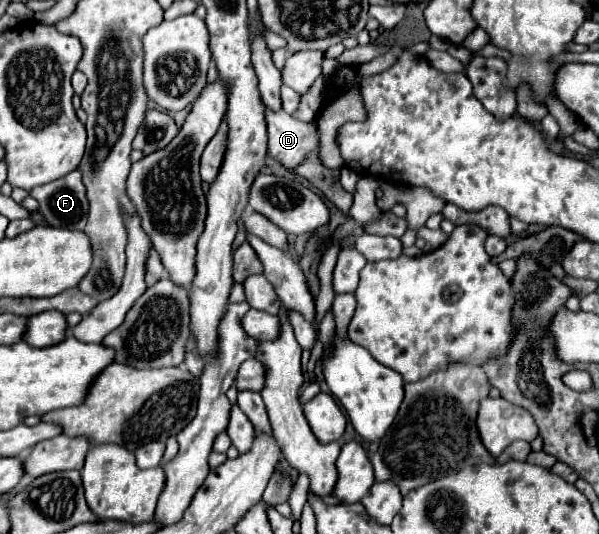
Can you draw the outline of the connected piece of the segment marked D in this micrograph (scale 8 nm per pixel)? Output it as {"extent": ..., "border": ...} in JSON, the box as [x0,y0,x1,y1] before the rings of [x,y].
{"extent":[266,111,320,169],"border":[[[266,111],[268,155],[286,169],[296,169],[320,145],[318,121],[300,121],[286,111]]]}

